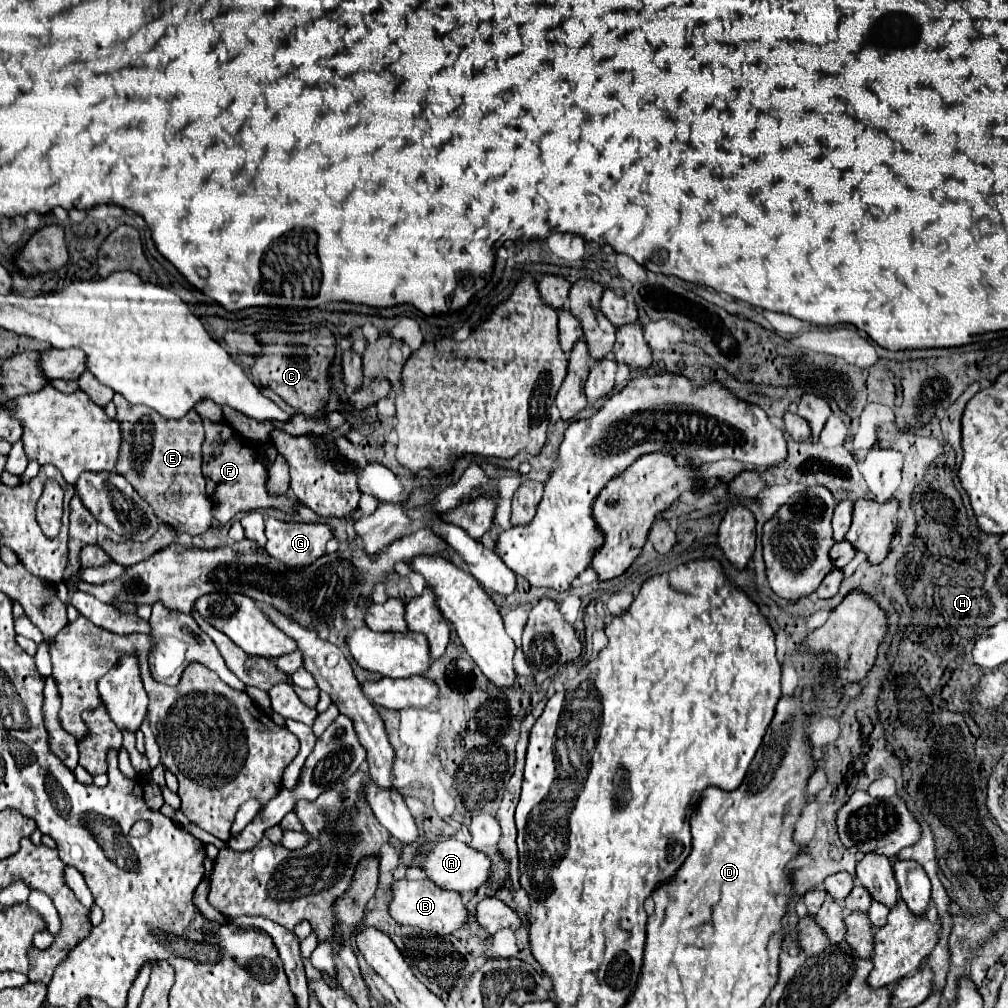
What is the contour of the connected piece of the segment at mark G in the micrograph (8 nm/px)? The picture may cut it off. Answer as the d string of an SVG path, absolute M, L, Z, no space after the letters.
M269 517L265 521L265 537L265 551L297 573L325 555L325 545L333 531L321 523L283 523Z

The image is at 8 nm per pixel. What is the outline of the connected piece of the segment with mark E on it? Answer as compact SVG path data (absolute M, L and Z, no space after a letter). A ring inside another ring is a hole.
M115 395L117 421L121 425L121 449L115 465L115 473L123 475L133 489L153 507L159 523L165 523L177 531L177 535L201 535L213 527L211 503L205 495L205 481L201 475L201 445L203 423L197 411L187 417L167 421L153 409L143 405L131 405L123 397ZM147 417L147 419L141 419Z

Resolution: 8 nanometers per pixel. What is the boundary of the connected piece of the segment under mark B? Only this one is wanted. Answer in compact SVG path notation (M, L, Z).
M399 879L391 883L391 901L389 901L389 915L399 923L399 925L411 925L419 929L427 929L433 933L451 933L467 923L467 909L463 907L461 895L455 891L439 889L437 885L431 885L431 881L409 881L409 879Z

